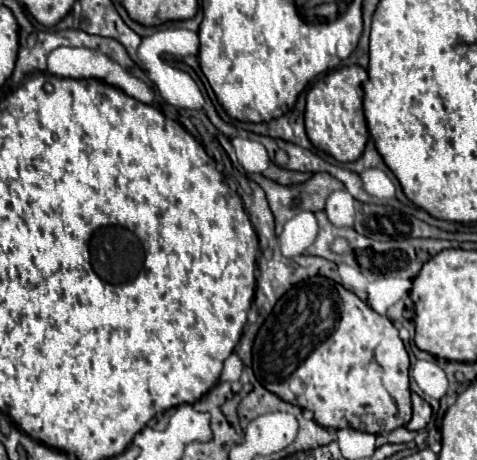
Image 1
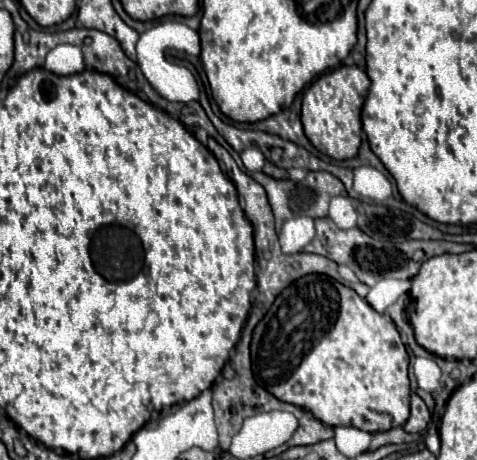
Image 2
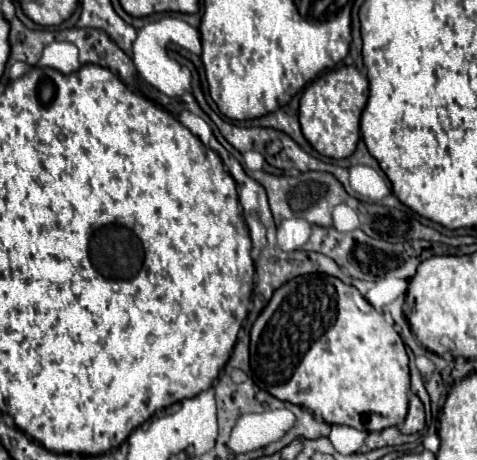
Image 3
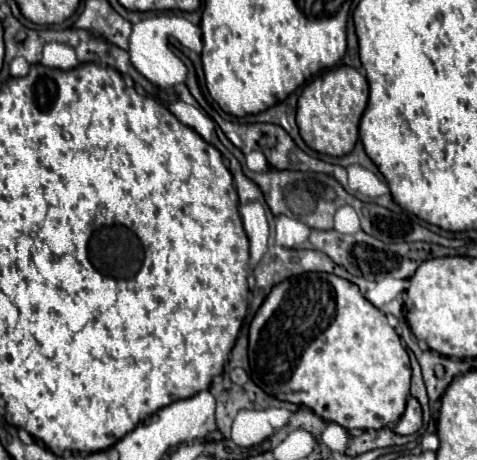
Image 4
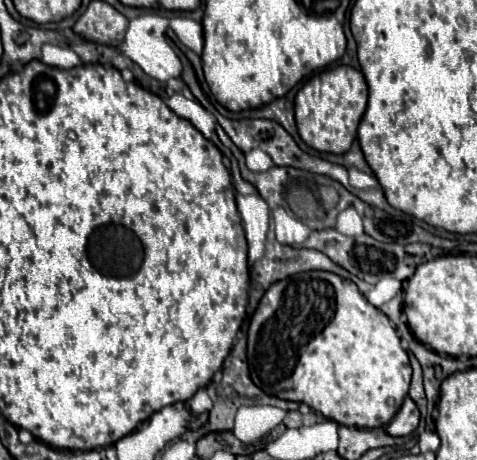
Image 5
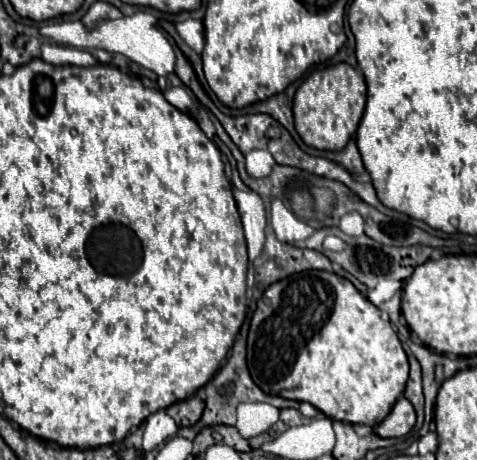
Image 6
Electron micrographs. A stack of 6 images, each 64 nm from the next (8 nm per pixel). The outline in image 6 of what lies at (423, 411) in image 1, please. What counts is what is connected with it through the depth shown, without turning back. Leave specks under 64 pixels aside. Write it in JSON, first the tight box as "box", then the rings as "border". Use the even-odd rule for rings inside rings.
{"box":[374,396,416,438],"border":[[[400,396],[394,408],[390,410],[390,414],[380,424],[374,426],[374,434],[378,434],[380,438],[398,438],[408,434],[414,422],[416,422],[416,414],[412,404],[404,396]]]}

